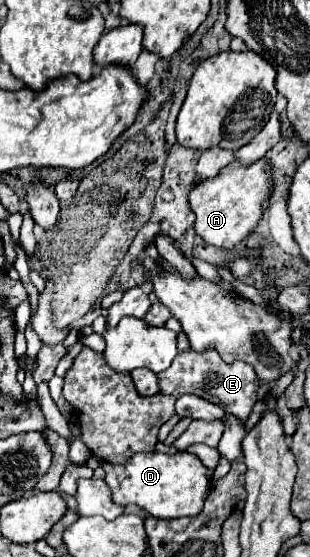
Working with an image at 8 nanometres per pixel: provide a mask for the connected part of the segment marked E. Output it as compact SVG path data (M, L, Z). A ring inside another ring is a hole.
M196 350L180 352L174 358L172 366L158 374L158 384L160 384L162 394L172 394L176 398L180 398L182 394L198 394L198 396L206 398L208 402L222 404L222 408L226 412L238 416L240 420L246 420L250 416L252 406L256 402L258 386L260 386L252 366L246 366L244 362L226 364L226 362L222 362L222 358L216 350L206 350L202 354L198 354Z

